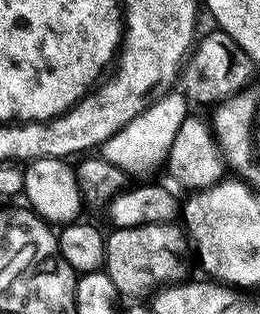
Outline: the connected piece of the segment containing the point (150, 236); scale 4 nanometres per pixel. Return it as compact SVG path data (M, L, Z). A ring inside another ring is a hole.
M147 223L141 227L118 227L107 232L103 270L108 272L121 296L147 296L157 285L171 280L168 278L176 271L176 255L168 244L168 230L163 223Z

